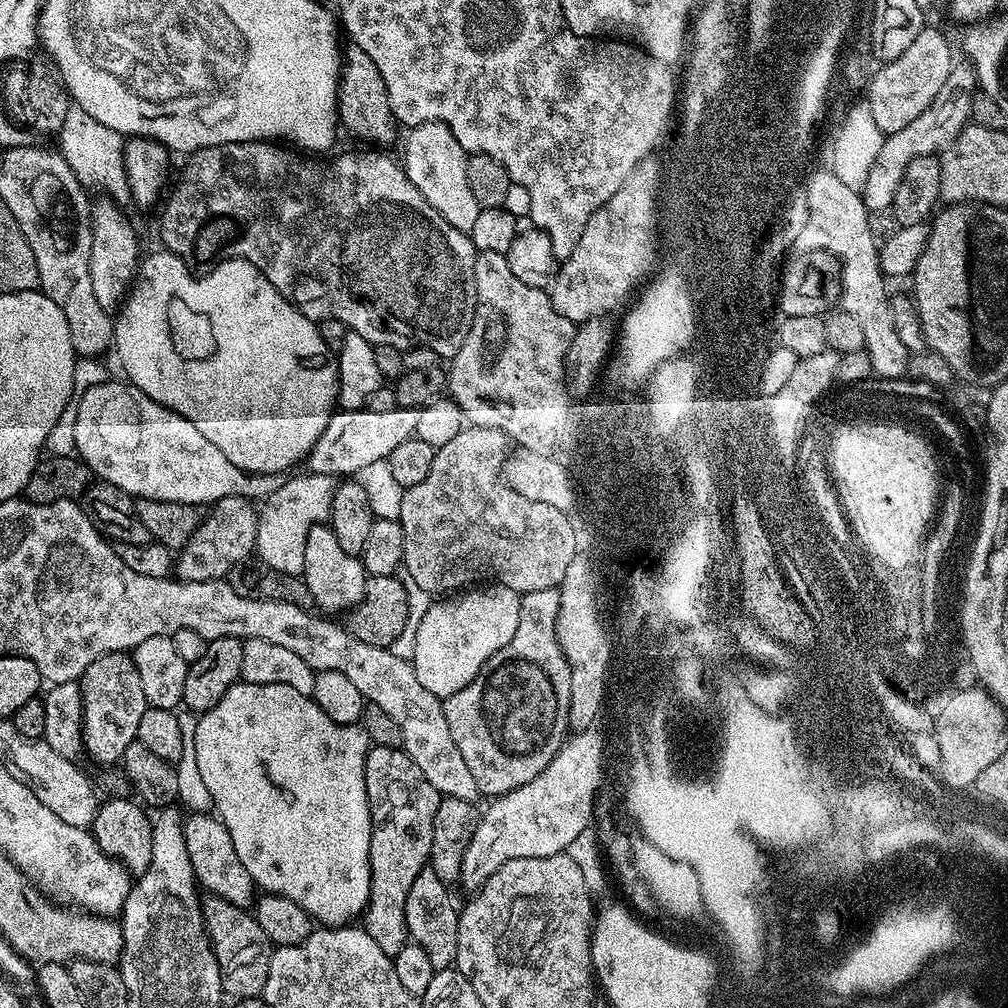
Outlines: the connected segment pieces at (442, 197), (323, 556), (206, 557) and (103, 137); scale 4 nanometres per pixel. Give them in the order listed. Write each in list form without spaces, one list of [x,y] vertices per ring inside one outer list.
[[[426,122],[416,128],[407,129],[408,137],[404,140],[404,173],[418,186],[422,198],[458,230],[471,233],[475,220],[478,219],[481,207],[470,192],[470,182],[466,178],[466,166],[469,153],[458,146],[458,138],[442,122]]]
[[[321,522],[312,527],[306,538],[303,577],[306,586],[310,586],[312,603],[321,613],[344,614],[355,608],[357,602],[364,596],[364,587],[369,575],[364,571],[364,561],[359,555],[342,550],[332,527]]]
[[[227,496],[211,505],[209,512],[174,560],[175,575],[186,582],[224,580],[238,562],[249,559],[256,550],[260,513],[253,501],[245,496]]]
[[[75,104],[69,105],[66,119],[58,133],[60,145],[58,150],[64,160],[74,170],[84,187],[97,188],[105,192],[109,201],[124,206],[129,203],[128,183],[126,182],[126,166],[124,165],[124,141],[125,137],[119,132],[110,130],[110,126],[102,126],[98,118],[86,114],[81,107]]]

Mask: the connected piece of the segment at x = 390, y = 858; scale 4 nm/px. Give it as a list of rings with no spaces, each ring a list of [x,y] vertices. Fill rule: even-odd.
[[[369,747],[366,754],[366,798],[372,819],[370,838],[370,898],[362,913],[362,927],[390,957],[410,942],[406,926],[406,894],[423,868],[429,867],[434,838],[434,814],[442,799],[426,782],[403,748]]]

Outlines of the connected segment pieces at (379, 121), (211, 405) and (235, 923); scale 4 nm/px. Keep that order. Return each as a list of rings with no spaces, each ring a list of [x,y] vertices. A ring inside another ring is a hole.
[[[351,42],[342,48],[342,67],[336,89],[336,115],[339,123],[352,136],[365,140],[368,146],[384,146],[396,136],[398,121],[390,110],[390,98],[386,94],[386,82],[378,74],[378,66],[370,59],[370,54],[362,46]]]
[[[159,251],[152,252],[149,256],[147,253],[139,261],[130,291],[114,320],[114,353],[116,352],[121,366],[124,367],[123,375],[138,390],[154,398],[154,402],[194,422],[194,426],[198,426],[198,430],[202,430],[202,434],[206,434],[206,438],[210,438],[210,442],[214,442],[214,446],[218,446],[218,450],[222,450],[222,454],[226,454],[226,458],[230,458],[230,462],[234,462],[234,466],[238,466],[243,472],[274,474],[295,469],[292,467],[295,464],[297,467],[310,454],[318,438],[322,438],[322,432],[326,430],[337,407],[338,366],[334,353],[326,346],[326,342],[322,342],[317,321],[306,318],[306,314],[299,312],[250,262],[221,260],[211,270],[205,271],[208,272],[205,276],[196,277],[188,273],[191,272],[189,265],[178,259],[173,252]]]
[[[205,895],[202,907],[208,937],[220,967],[225,997],[238,1001],[251,996],[260,996],[266,986],[266,978],[270,974],[270,958],[274,945],[263,933],[255,915],[249,909],[234,906],[217,896]]]

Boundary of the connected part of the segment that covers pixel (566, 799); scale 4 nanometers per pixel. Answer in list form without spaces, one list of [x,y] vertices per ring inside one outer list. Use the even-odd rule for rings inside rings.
[[[563,744],[538,778],[493,799],[489,803],[492,805],[483,809],[474,838],[466,846],[466,858],[462,858],[459,887],[464,887],[468,894],[475,893],[498,866],[514,858],[546,858],[567,853],[570,842],[593,823],[600,791],[596,784],[572,784],[572,752]]]

